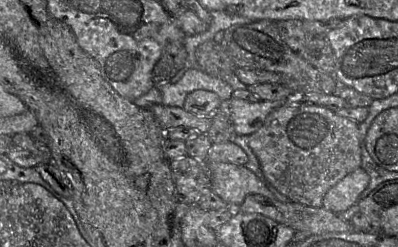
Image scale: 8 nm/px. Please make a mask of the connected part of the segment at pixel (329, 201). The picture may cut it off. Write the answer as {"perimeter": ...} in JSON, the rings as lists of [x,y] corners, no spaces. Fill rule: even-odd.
{"perimeter":[[[359,167],[342,177],[326,192],[321,207],[333,213],[344,212],[356,204],[368,184],[368,175]]]}

